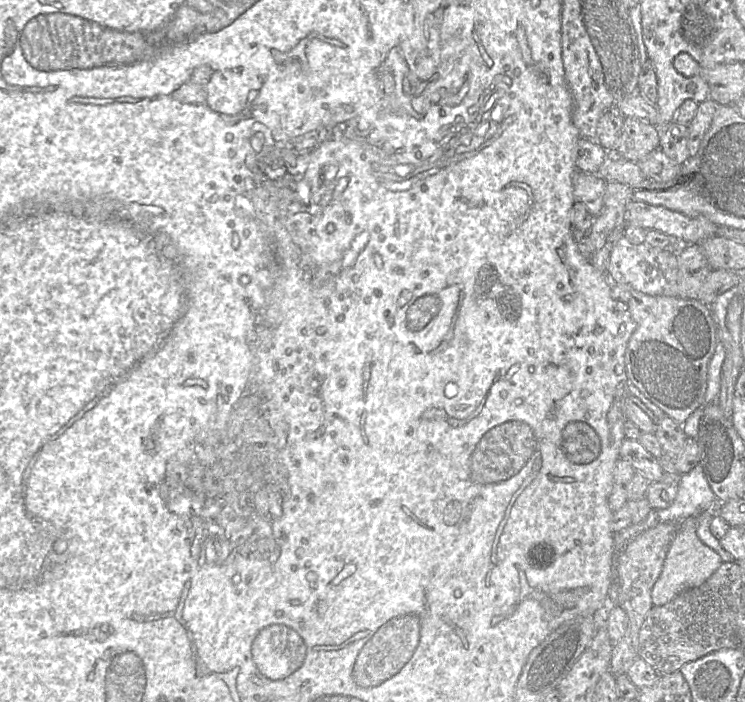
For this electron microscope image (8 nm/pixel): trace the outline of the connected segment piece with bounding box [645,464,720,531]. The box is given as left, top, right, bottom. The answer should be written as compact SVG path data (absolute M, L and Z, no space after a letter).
M700 464L678 479L678 492L666 509L651 509L645 519L645 531L659 523L679 523L704 511L712 511L720 503L710 488Z

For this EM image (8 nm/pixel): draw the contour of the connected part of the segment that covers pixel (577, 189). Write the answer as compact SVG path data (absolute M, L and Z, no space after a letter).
M576 170L572 179L574 201L583 203L592 216L600 214L607 183L597 174Z

